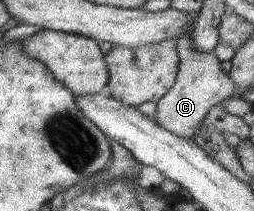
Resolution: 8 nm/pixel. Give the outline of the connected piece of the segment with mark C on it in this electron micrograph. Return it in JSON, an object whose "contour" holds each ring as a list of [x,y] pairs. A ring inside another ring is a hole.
{"contour":[[[189,27],[176,41],[180,59],[179,71],[174,86],[158,101],[155,120],[162,128],[183,137],[191,138],[199,129],[209,110],[232,97],[236,83],[223,71],[222,61],[215,52],[200,52],[193,45],[193,27]]]}

